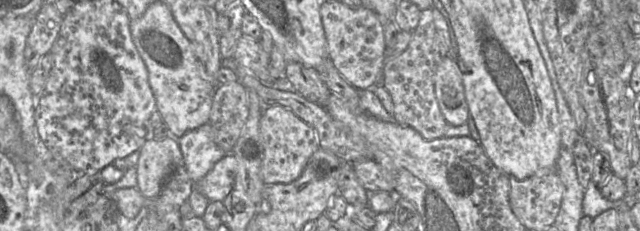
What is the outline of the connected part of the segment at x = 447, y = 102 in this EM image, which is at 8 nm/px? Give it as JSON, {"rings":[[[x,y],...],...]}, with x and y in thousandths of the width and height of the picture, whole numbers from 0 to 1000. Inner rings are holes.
{"rings":[[[703,242],[683,268],[678,390],[689,489],[700,537],[719,545],[731,532],[733,468],[720,316]]]}

